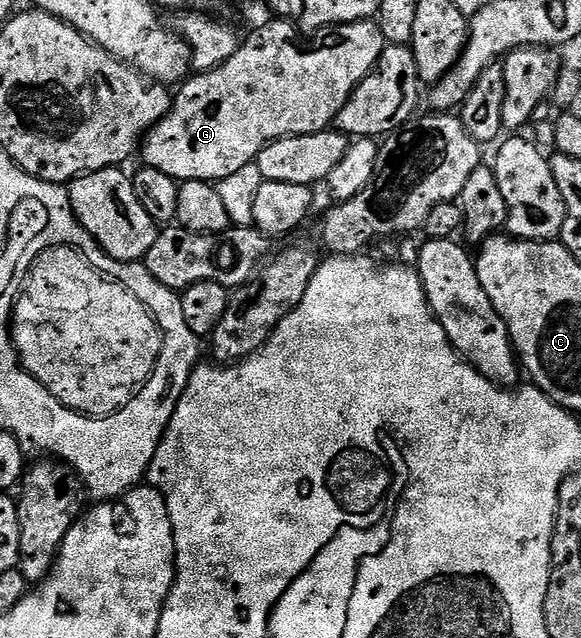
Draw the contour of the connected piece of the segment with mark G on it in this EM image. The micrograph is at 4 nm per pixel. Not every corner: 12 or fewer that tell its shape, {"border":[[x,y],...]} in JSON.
{"border":[[376,21],[258,28],[193,74],[143,166],[215,184],[329,130]]}

